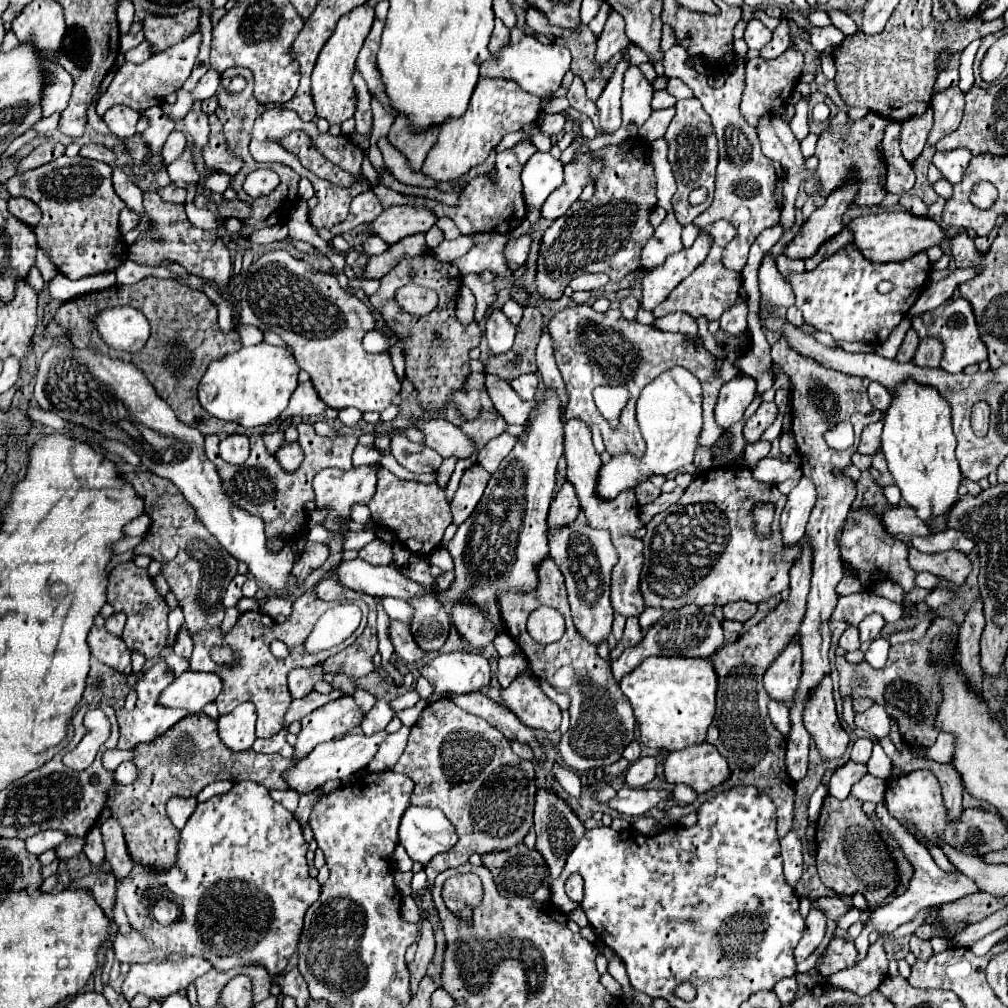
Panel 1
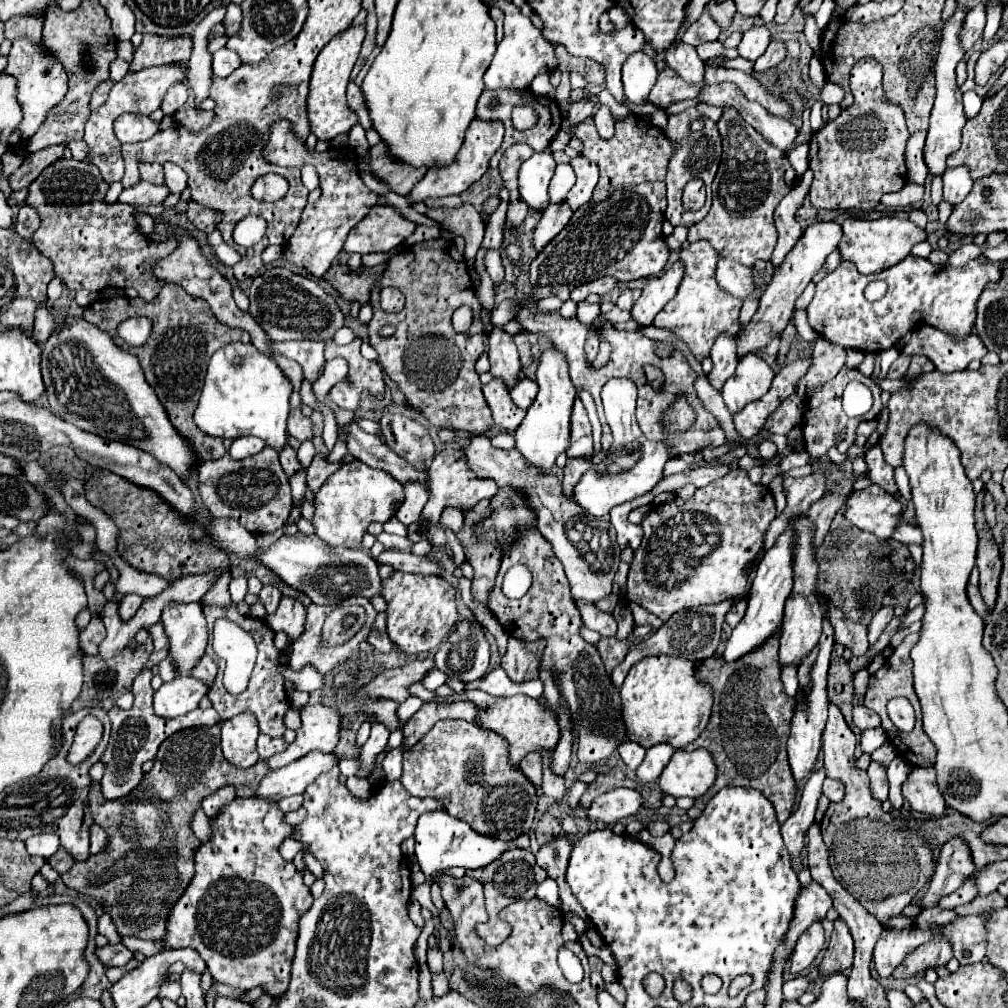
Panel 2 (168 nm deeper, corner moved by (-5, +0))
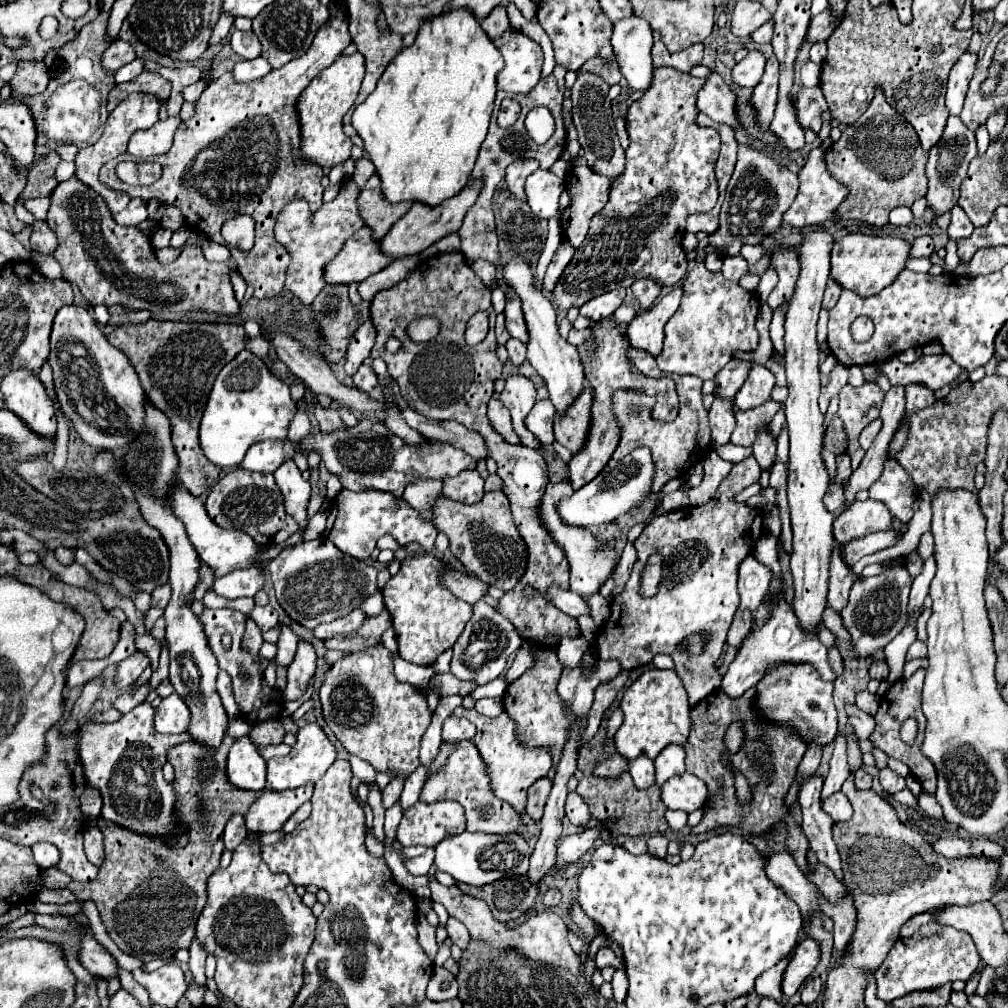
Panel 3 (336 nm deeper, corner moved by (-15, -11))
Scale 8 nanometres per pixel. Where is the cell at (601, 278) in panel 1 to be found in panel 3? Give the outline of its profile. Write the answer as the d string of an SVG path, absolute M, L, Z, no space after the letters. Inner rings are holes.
M616 289L616 291L604 293L604 295L588 301L588 303L584 303L584 305L580 307L580 315L588 317L592 323L596 323L596 321L612 315L612 313L622 305L624 295L626 295L624 289Z

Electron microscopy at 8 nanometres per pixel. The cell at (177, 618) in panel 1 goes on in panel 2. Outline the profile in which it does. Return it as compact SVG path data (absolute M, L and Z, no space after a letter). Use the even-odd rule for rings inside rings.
M170 656L160 662L160 676L162 676L164 682L174 680L178 676L178 668L176 668L176 664L174 664L174 660Z

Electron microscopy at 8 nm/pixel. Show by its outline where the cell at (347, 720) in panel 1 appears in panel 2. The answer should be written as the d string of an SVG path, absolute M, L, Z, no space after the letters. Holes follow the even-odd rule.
M324 704L306 706L302 710L302 728L296 732L296 740L288 744L286 752L280 752L278 756L272 756L268 760L270 768L274 770L282 768L306 756L310 750L332 752L338 746L340 728L342 728L342 714L338 710Z

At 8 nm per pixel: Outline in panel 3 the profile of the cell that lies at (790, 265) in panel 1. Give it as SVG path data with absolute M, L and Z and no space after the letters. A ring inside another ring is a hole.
M821 309L817 323L817 340L819 343L827 342L827 324L829 313L825 309Z

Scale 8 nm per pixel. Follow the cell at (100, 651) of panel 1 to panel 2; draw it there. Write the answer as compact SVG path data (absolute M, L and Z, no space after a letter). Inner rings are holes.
M92 616L90 624L82 630L80 640L82 640L82 650L88 656L98 656L98 646L102 642L102 636L106 636L106 628L98 616Z

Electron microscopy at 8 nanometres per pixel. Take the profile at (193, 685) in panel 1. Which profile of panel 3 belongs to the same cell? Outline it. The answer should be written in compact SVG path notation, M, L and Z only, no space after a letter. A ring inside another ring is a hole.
M172 693L170 697L162 699L162 703L156 707L154 729L164 735L184 733L188 727L188 719L190 719L188 707L182 703L182 699L176 693Z

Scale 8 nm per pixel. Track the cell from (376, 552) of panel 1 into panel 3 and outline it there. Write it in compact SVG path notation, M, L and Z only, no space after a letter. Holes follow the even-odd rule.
M446 567L446 571L442 573L442 581L456 597L464 599L470 605L478 603L488 593L488 587L490 587L488 583L480 581L478 577L468 577L466 573L460 573L452 567Z

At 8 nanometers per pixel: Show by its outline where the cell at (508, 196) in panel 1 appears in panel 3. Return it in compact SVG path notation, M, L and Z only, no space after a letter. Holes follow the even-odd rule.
M522 159L522 161L516 161L516 163L508 165L504 181L506 181L510 193L520 197L520 199L526 199L526 195L524 195L524 181L536 169L538 169L538 163L534 159Z

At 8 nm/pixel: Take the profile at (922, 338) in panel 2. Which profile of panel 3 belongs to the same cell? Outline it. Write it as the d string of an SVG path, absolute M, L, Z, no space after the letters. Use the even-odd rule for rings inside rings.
M946 353L932 355L932 357L922 355L920 359L916 359L910 365L904 365L894 357L894 359L884 361L882 369L892 385L906 387L910 383L918 383L932 391L938 391L938 389L950 385L962 371L962 367L958 367L952 361L952 357Z

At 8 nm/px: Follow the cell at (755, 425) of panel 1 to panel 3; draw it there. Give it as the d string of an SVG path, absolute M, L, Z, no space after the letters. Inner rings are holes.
M766 401L758 407L752 407L752 409L746 409L746 411L732 405L732 413L736 417L736 427L734 427L730 441L734 445L750 447L752 439L756 439L756 427L760 427L760 423L770 423L780 407L782 405L776 403L776 401Z

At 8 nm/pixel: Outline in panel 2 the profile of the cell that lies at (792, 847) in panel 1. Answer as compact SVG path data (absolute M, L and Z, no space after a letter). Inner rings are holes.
M820 768L818 772L812 772L812 776L808 778L808 782L804 786L798 810L792 812L792 816L782 824L782 838L784 838L784 844L792 858L798 858L804 848L806 830L814 822L814 812L818 806L818 798L822 794L824 778L826 778L824 768Z

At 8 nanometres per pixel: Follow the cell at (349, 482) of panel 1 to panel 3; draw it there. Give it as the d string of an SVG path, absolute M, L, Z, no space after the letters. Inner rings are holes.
M340 491L330 505L326 539L330 539L342 553L364 561L376 549L376 541L382 535L392 535L402 547L410 541L418 541L424 551L432 551L438 531L432 523L422 521L404 499L392 499L392 495L384 495L384 491Z

